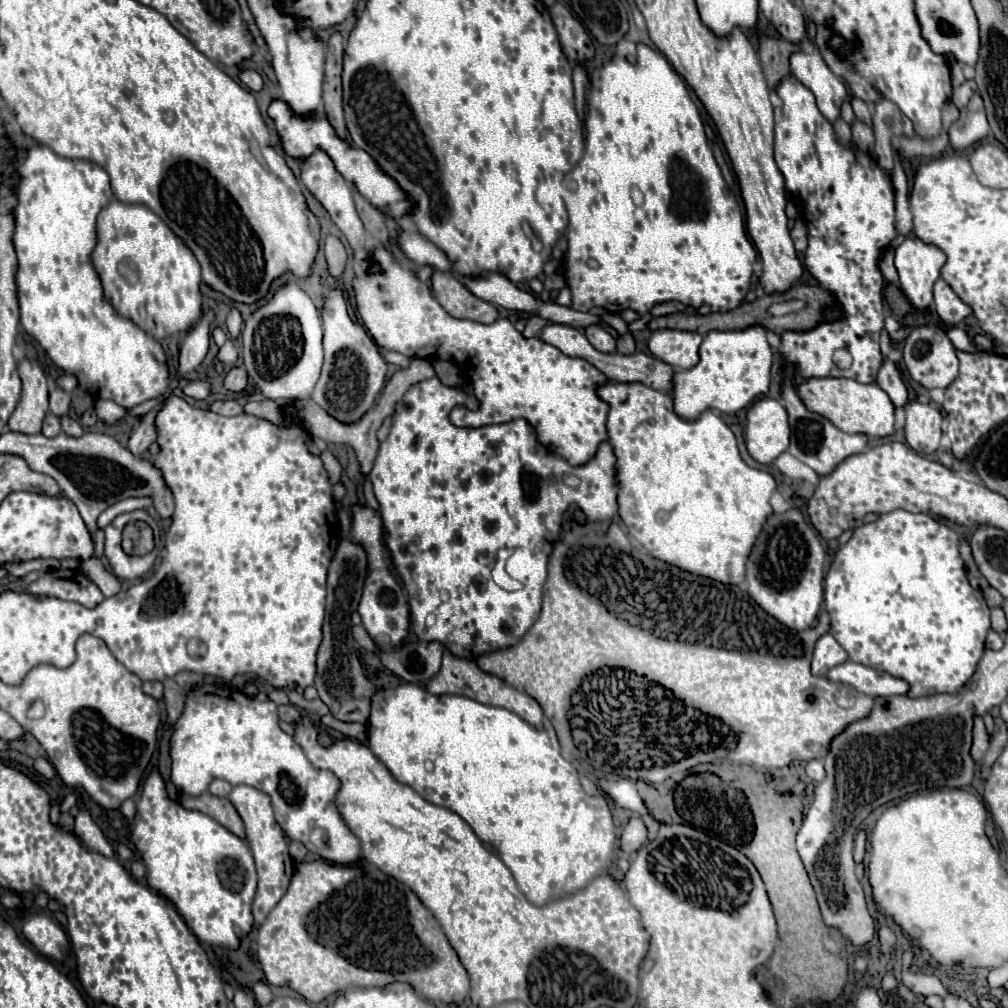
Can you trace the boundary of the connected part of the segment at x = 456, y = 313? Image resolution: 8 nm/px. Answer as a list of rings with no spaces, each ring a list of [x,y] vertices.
[[[434,271],[432,291],[438,303],[456,319],[470,319],[488,325],[498,317],[498,309],[492,303],[474,297],[452,273]]]

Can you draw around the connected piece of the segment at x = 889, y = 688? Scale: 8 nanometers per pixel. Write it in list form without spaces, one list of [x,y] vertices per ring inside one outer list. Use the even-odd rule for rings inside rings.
[[[846,661],[844,665],[838,665],[828,671],[828,679],[836,683],[846,683],[858,689],[864,695],[872,697],[890,697],[890,695],[906,695],[910,691],[910,685],[904,679],[898,679],[890,673],[876,671],[872,667]]]

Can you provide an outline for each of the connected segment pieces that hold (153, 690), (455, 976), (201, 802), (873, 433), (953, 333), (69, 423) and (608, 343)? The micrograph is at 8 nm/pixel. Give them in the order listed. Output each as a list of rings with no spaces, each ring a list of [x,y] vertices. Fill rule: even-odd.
[[[144,681],[142,689],[144,689],[144,693],[150,695],[152,699],[156,699],[156,701],[162,699],[162,683],[160,683],[160,681]]]
[[[322,859],[310,861],[310,863],[300,863],[294,871],[294,877],[290,881],[290,887],[288,887],[286,895],[280,899],[280,903],[272,909],[272,913],[266,917],[266,921],[258,929],[256,957],[258,957],[258,963],[264,971],[266,983],[278,985],[278,987],[288,985],[290,989],[300,993],[308,1003],[320,1003],[328,995],[340,991],[342,987],[384,987],[384,985],[390,985],[394,981],[410,983],[416,989],[416,993],[420,993],[428,1001],[442,1001],[442,1003],[460,1003],[460,1001],[464,1001],[464,997],[468,995],[468,989],[470,989],[468,971],[460,963],[456,951],[450,947],[450,943],[448,943],[442,927],[434,919],[434,915],[422,905],[422,901],[416,897],[416,893],[410,887],[396,881],[394,877],[384,875],[374,865],[336,865],[336,863],[328,863],[328,861],[322,861]]]
[[[202,793],[200,797],[182,795],[180,803],[186,809],[196,809],[196,811],[202,811],[202,813],[210,815],[212,819],[216,819],[220,825],[224,825],[228,831],[232,831],[240,839],[246,837],[244,835],[244,823],[240,819],[240,815],[236,813],[234,805],[228,799],[220,799],[220,797],[214,797],[210,793]]]
[[[826,377],[802,381],[798,391],[810,411],[820,413],[844,433],[862,433],[868,437],[888,437],[894,433],[894,405],[876,383],[864,385],[854,379]]]
[[[951,327],[947,331],[947,335],[954,347],[960,351],[964,351],[964,353],[976,353],[976,351],[980,351],[980,349],[972,343],[972,339],[966,335],[966,331],[960,327]]]
[[[68,415],[60,417],[60,423],[62,423],[62,431],[64,431],[66,435],[78,437],[78,435],[82,435],[82,433],[84,433],[84,431],[82,431],[82,427],[80,427],[80,423],[78,423],[78,421],[74,421],[74,419],[70,419]]]
[[[602,325],[586,327],[584,335],[598,351],[602,351],[602,353],[614,353],[616,351],[616,339]]]

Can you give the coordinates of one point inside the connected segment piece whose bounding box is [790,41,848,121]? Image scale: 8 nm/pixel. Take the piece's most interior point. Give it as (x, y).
(808, 66)

